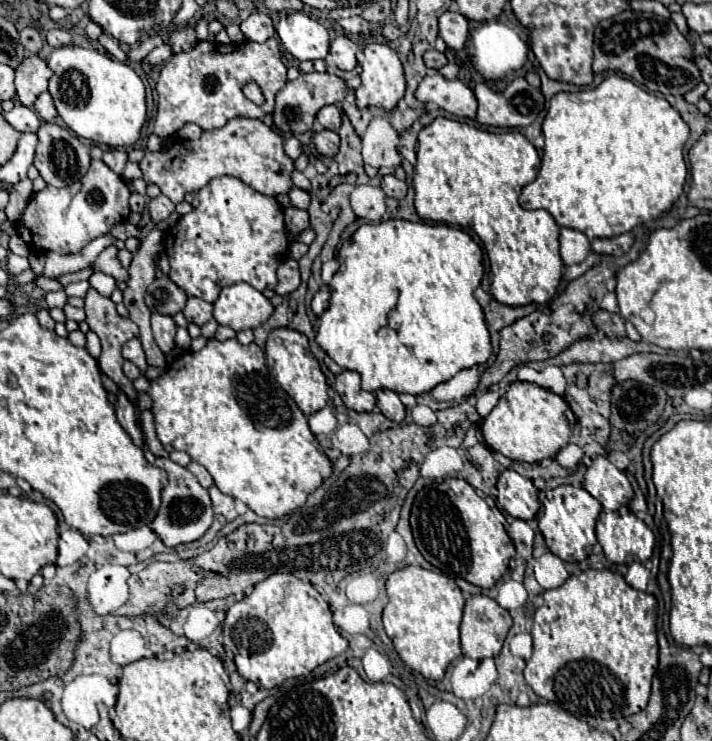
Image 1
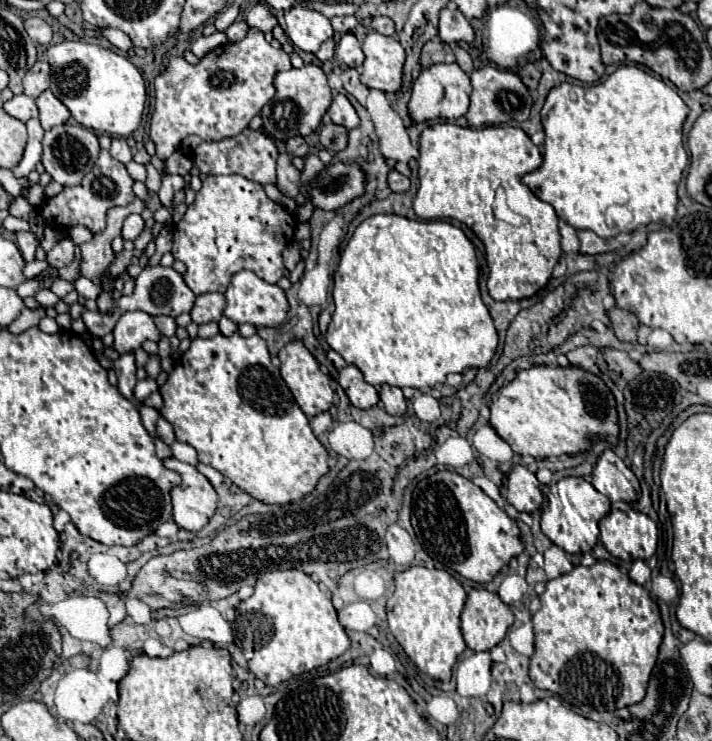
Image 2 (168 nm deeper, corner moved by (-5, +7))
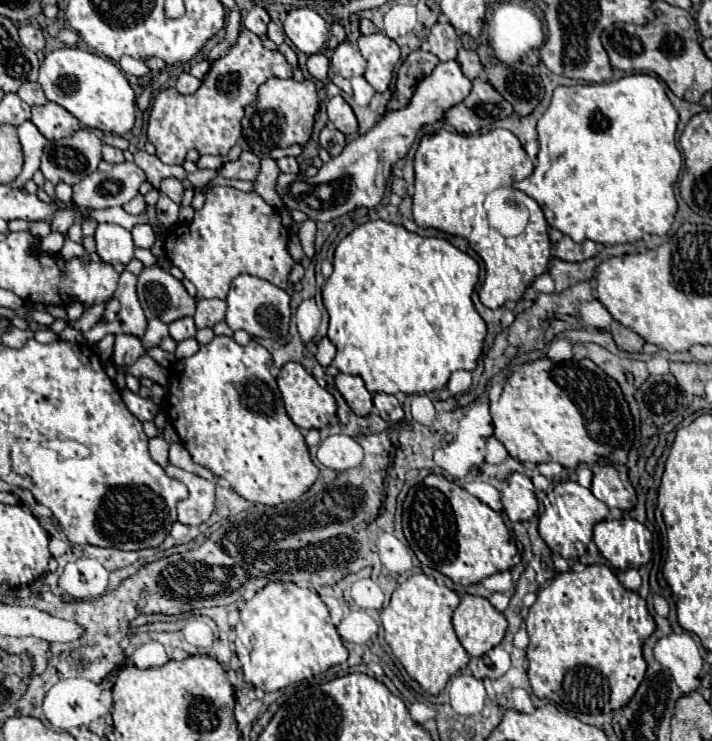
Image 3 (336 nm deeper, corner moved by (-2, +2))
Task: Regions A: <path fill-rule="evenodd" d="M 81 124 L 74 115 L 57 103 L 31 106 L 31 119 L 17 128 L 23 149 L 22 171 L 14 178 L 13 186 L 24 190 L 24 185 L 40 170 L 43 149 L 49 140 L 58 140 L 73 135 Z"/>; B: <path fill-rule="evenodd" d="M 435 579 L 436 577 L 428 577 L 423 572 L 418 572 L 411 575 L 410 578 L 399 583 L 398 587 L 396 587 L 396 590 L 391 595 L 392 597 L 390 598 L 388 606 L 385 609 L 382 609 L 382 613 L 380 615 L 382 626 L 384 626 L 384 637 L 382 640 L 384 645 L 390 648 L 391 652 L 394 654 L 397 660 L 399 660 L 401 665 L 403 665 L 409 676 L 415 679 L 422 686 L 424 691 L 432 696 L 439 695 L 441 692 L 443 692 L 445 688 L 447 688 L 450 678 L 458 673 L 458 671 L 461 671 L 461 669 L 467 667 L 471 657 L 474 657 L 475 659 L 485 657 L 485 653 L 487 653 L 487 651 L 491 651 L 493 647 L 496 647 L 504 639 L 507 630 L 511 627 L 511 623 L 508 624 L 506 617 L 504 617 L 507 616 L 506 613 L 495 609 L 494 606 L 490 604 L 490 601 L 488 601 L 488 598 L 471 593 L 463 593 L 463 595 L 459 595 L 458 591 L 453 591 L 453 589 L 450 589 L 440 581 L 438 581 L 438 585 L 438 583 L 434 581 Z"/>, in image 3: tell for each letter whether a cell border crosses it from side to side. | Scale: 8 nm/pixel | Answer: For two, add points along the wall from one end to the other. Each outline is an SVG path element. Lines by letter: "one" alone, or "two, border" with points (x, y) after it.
A: two, border (31, 120), (38, 130), (48, 140)
B: two, border (460, 595), (460, 600), (452, 613), (451, 622), (453, 631), (461, 646), (471, 656)

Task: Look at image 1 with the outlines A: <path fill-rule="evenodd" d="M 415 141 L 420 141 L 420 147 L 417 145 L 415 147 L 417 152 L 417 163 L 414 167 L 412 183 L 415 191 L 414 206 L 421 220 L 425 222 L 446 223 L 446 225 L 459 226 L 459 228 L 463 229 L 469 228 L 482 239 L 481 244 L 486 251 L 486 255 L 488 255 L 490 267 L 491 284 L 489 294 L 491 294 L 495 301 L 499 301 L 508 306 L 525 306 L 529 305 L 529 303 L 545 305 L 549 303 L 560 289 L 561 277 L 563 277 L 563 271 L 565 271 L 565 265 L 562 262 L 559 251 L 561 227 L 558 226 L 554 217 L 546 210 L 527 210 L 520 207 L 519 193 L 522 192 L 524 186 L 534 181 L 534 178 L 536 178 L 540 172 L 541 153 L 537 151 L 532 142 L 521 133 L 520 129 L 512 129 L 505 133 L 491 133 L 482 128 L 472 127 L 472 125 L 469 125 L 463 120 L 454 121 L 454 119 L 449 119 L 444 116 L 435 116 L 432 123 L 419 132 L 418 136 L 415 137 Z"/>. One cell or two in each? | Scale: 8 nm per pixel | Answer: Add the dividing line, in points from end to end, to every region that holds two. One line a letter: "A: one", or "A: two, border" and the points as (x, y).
A: one

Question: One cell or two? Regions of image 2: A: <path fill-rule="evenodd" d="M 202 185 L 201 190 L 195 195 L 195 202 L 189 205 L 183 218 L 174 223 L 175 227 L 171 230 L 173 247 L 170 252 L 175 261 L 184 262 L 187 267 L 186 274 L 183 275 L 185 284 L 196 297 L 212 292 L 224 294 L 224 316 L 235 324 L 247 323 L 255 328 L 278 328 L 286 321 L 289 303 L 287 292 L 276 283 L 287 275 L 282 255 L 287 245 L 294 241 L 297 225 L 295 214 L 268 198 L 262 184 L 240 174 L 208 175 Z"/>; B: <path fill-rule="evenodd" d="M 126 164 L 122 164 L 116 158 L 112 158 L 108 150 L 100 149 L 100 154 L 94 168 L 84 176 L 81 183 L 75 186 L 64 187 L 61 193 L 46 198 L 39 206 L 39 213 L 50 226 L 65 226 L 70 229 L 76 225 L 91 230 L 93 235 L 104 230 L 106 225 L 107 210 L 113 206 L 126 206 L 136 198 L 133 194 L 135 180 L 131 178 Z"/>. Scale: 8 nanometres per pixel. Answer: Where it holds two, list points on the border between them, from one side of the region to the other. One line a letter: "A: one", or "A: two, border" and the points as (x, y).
A: two, border (275, 284), (270, 283), (253, 271), (241, 269), (230, 278), (224, 293)
B: one

